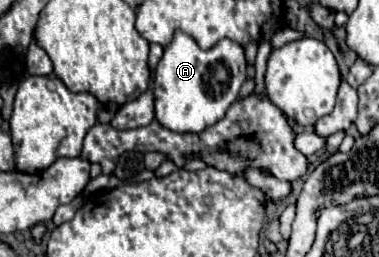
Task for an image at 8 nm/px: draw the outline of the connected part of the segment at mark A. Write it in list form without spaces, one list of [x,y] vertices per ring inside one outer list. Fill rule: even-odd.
[[[175,32],[155,68],[155,120],[173,132],[203,132],[221,120],[229,106],[239,98],[239,90],[247,80],[245,68],[245,54],[237,42],[225,38],[213,48],[201,50],[191,36]]]

